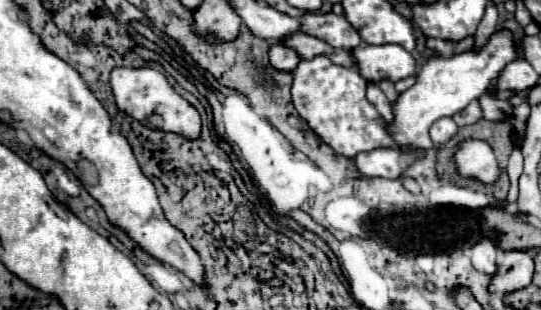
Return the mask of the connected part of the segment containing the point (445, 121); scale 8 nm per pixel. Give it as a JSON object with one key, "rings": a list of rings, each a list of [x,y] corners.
{"rings":[[[440,118],[440,120],[436,120],[432,124],[430,138],[432,138],[434,144],[444,144],[444,142],[448,142],[456,134],[456,130],[458,130],[458,126],[454,124],[452,118]]]}

